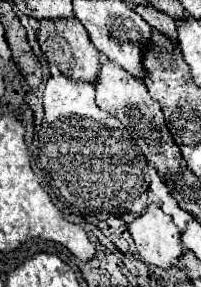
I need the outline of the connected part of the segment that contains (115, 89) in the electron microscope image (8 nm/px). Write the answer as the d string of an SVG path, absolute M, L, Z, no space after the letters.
M102 60L102 70L100 70L100 76L96 82L96 100L102 110L116 116L126 126L126 130L130 132L144 152L146 160L152 164L152 168L158 172L158 176L164 182L170 182L174 176L180 174L182 162L184 162L182 152L166 126L164 114L162 114L158 102L152 100L152 96L148 94L142 80L130 76L126 70L118 68L116 64L110 64L110 60Z

